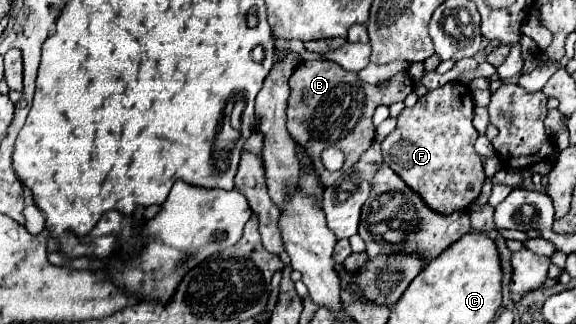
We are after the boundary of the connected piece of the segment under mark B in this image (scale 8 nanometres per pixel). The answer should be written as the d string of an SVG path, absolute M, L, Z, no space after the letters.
M301 61L291 79L289 79L291 95L287 107L287 129L291 137L305 147L311 157L321 181L325 187L333 185L341 175L331 173L323 167L319 155L327 147L339 147L345 153L345 171L351 169L359 157L371 147L375 139L375 127L371 115L379 105L393 105L395 101L405 101L405 97L415 89L415 83L409 75L395 75L385 87L363 83L357 73L349 73L331 61Z

